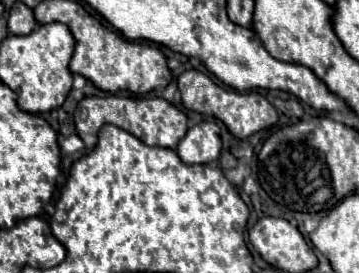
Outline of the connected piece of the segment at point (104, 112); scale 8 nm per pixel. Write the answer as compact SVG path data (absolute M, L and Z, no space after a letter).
M119 95L85 97L77 103L77 109L73 113L73 121L77 127L77 135L83 139L87 149L95 147L97 131L105 123L125 129L127 133L141 139L145 145L157 145L157 147L167 147L167 149L175 149L187 131L185 113L179 111L169 101L159 99L159 97L119 97Z

